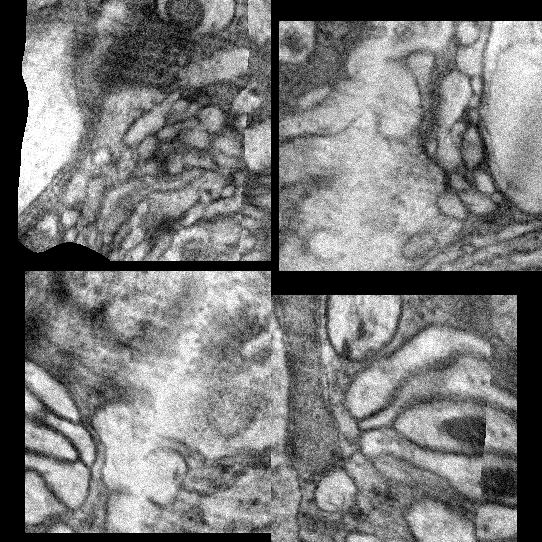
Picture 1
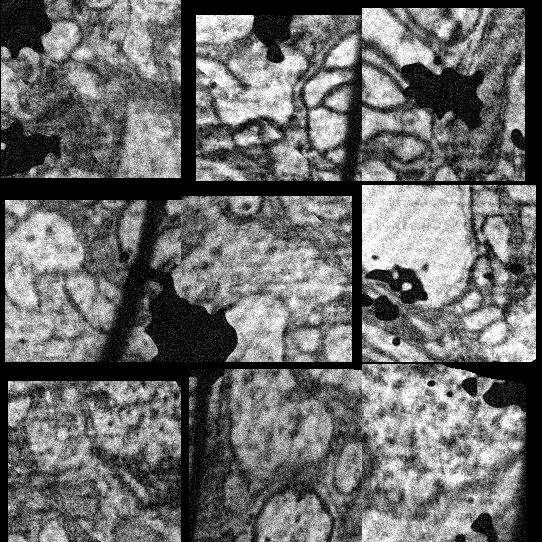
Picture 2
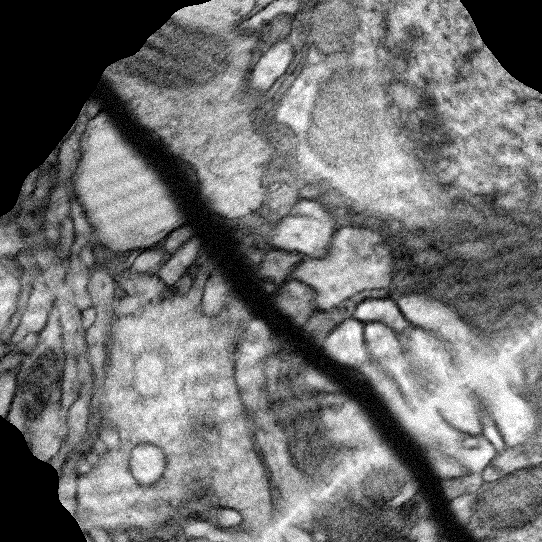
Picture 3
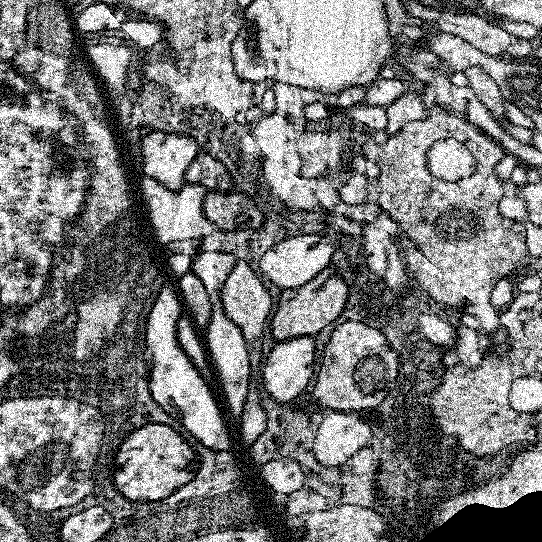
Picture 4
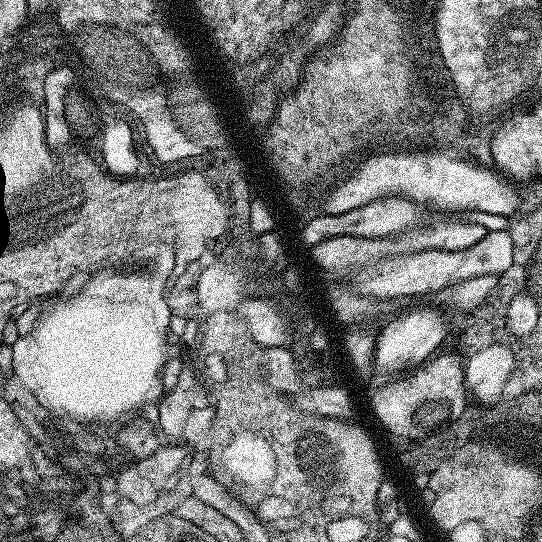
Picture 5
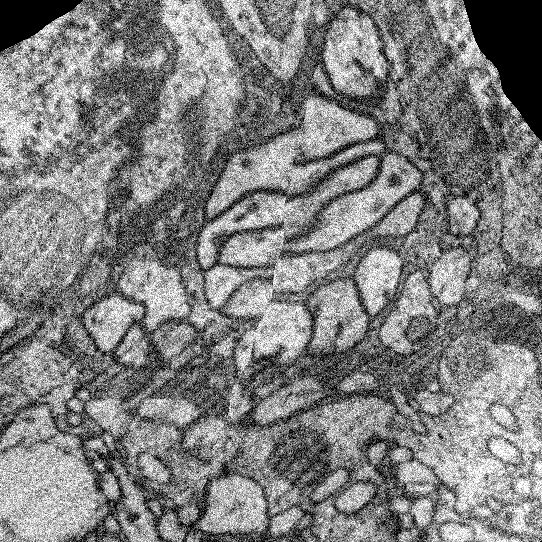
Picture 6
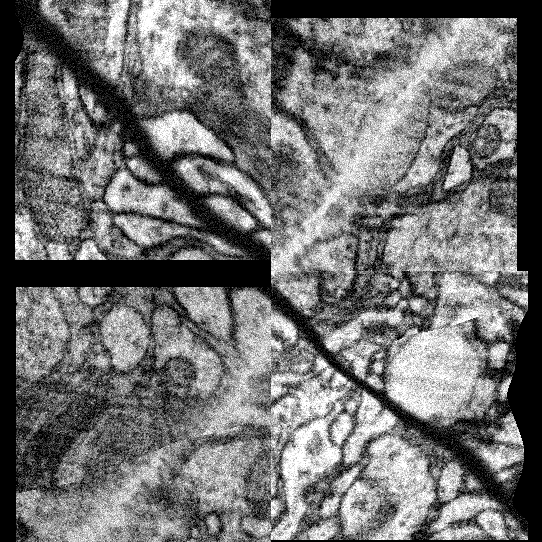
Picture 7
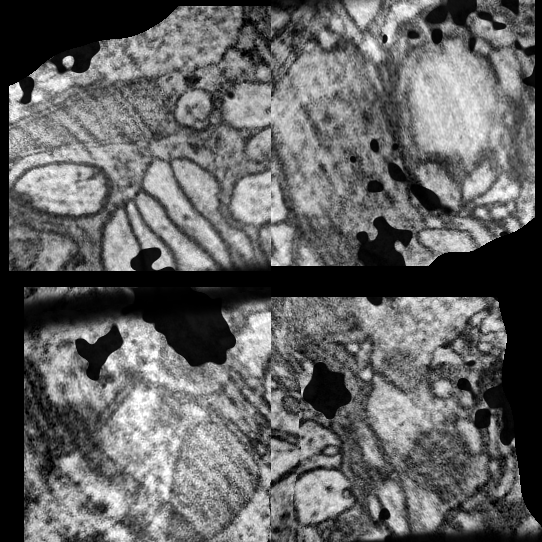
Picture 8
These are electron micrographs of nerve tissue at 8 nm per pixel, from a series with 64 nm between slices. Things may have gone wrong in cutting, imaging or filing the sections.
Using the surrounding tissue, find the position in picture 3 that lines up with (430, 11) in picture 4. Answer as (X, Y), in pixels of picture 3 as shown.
(59, 251)

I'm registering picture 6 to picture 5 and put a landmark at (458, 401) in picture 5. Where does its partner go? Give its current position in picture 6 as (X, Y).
(432, 309)

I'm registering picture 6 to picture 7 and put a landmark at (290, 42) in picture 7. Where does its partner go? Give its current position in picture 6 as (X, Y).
(89, 112)

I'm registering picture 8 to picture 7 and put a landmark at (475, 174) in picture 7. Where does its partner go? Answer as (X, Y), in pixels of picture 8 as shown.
(286, 224)

